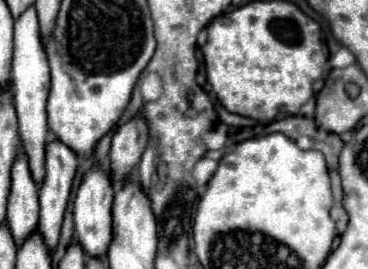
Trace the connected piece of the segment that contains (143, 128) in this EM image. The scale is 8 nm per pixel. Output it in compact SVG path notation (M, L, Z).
M142 113L134 115L114 131L110 149L110 163L114 163L114 183L120 183L140 163L144 147L148 145L148 133L148 119Z

